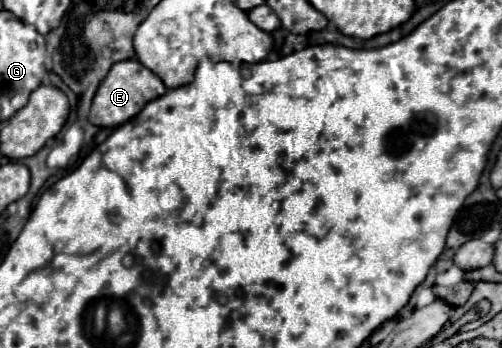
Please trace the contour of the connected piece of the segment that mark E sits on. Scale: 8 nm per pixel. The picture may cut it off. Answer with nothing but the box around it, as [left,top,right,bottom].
[89,58,167,128]

